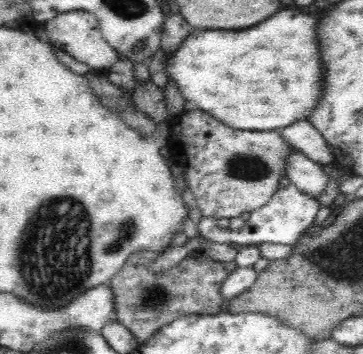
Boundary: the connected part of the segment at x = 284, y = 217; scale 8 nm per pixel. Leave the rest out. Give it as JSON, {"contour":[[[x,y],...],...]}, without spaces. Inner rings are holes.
{"contour":[[[293,184],[286,188],[279,188],[275,194],[262,207],[256,208],[249,213],[249,218],[241,230],[233,231],[217,225],[213,217],[202,216],[196,224],[199,235],[215,244],[229,244],[240,247],[255,246],[261,244],[290,244],[295,245],[299,238],[309,228],[319,210],[318,199],[303,193]]]}

